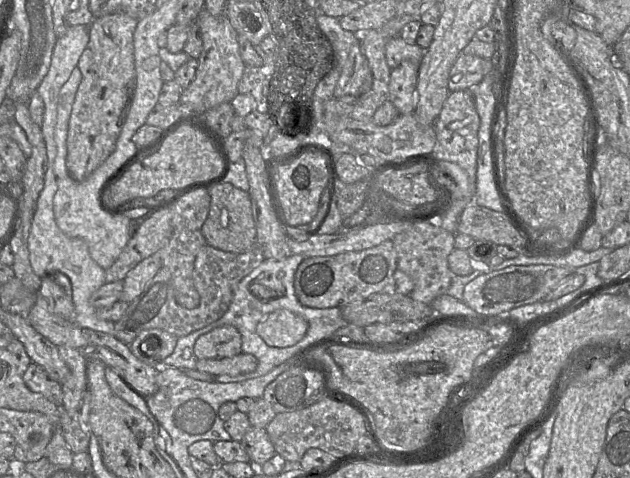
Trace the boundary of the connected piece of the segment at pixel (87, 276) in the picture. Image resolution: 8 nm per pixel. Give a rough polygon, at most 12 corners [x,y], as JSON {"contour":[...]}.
{"contour":[[55,126],[44,187],[28,237],[30,264],[40,278],[68,277],[79,327],[114,335],[90,304],[105,270],[82,239],[55,221]]}

